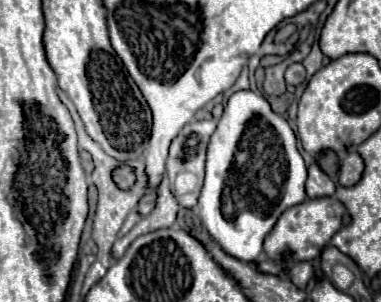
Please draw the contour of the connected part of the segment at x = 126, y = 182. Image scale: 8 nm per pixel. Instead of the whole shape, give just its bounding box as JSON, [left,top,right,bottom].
[112,165,134,191]

